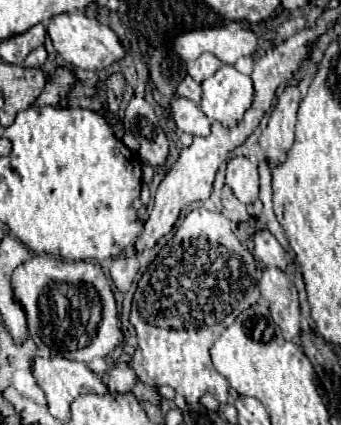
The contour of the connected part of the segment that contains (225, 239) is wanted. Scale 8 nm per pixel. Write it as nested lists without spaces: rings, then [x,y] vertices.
[[[192,208],[176,230],[174,238],[162,246],[158,256],[150,262],[138,288],[134,292],[130,324],[136,330],[138,348],[123,346],[123,350],[132,356],[132,368],[136,376],[154,388],[172,386],[176,394],[182,394],[188,404],[198,402],[204,394],[212,394],[220,404],[228,400],[228,380],[216,372],[210,360],[210,348],[218,336],[226,330],[224,322],[228,316],[236,316],[242,310],[254,306],[260,298],[256,262],[252,252],[236,238],[232,222],[220,212],[210,212],[206,208]]]

